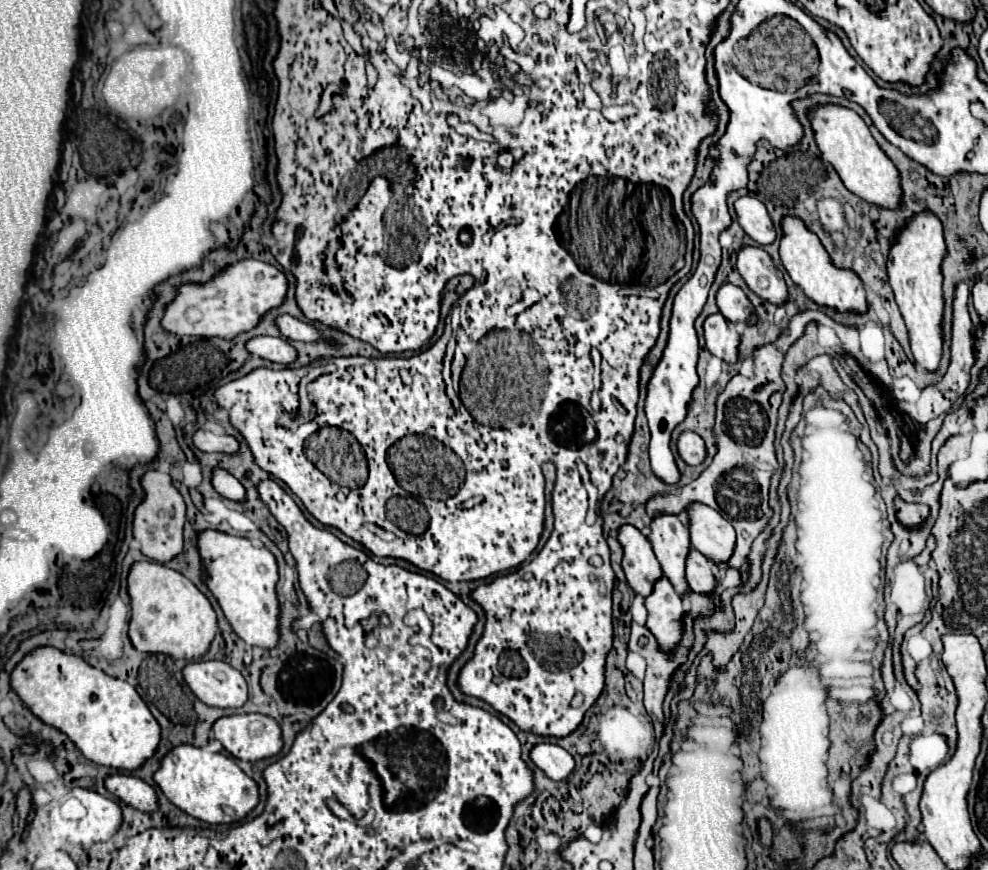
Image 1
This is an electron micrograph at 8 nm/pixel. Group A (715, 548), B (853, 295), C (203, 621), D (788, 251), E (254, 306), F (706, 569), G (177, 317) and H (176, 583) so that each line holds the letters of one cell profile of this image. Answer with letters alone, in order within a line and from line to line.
A
B D
C H
E G
F

